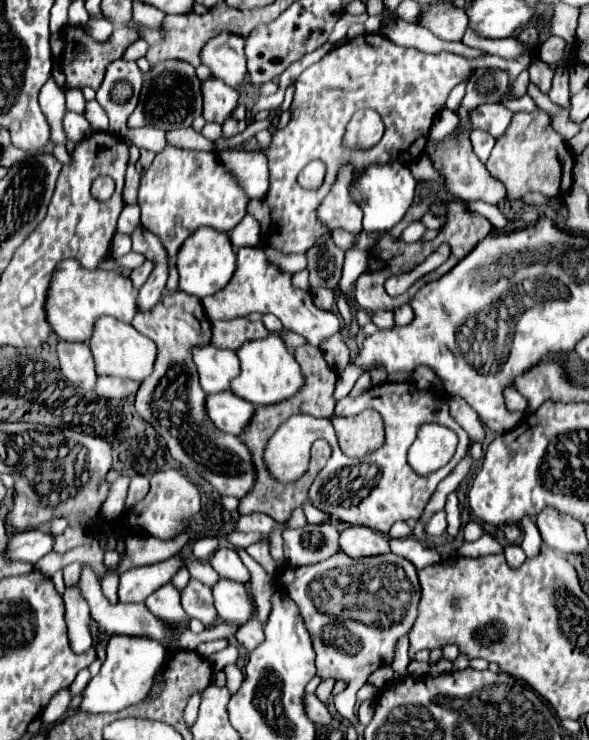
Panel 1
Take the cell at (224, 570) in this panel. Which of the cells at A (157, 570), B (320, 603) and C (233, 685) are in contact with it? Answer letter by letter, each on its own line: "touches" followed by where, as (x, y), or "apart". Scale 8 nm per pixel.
A: apart
B: apart
C: apart

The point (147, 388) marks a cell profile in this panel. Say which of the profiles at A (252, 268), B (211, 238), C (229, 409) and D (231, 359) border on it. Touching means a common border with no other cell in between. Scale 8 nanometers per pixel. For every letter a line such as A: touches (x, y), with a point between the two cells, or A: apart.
A: touches (204, 311)
B: touches (189, 294)
C: touches (212, 421)
D: touches (195, 366)

